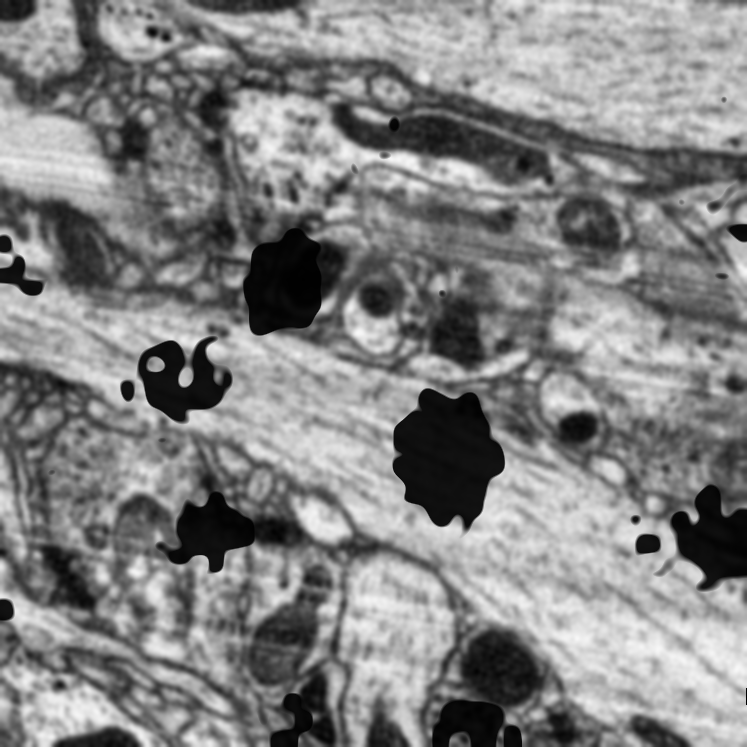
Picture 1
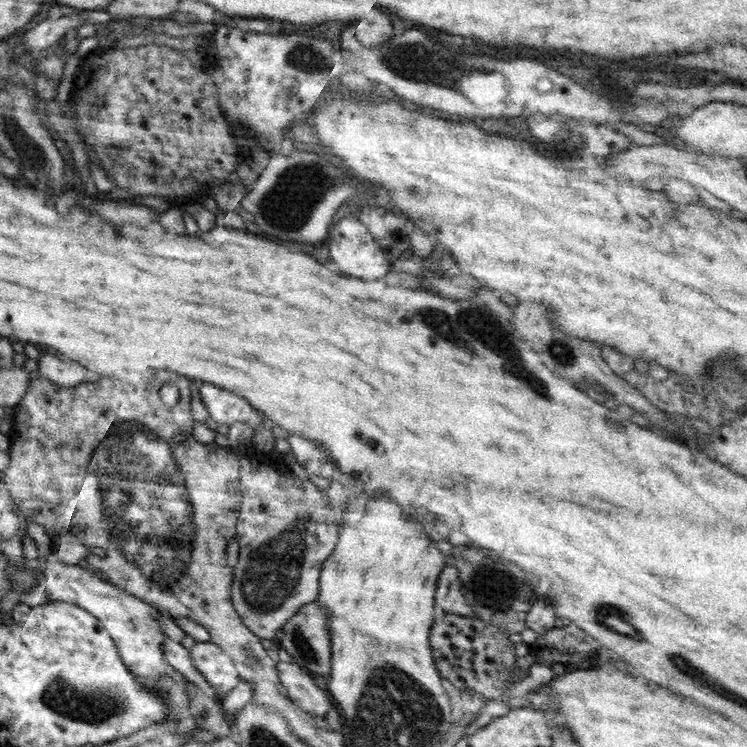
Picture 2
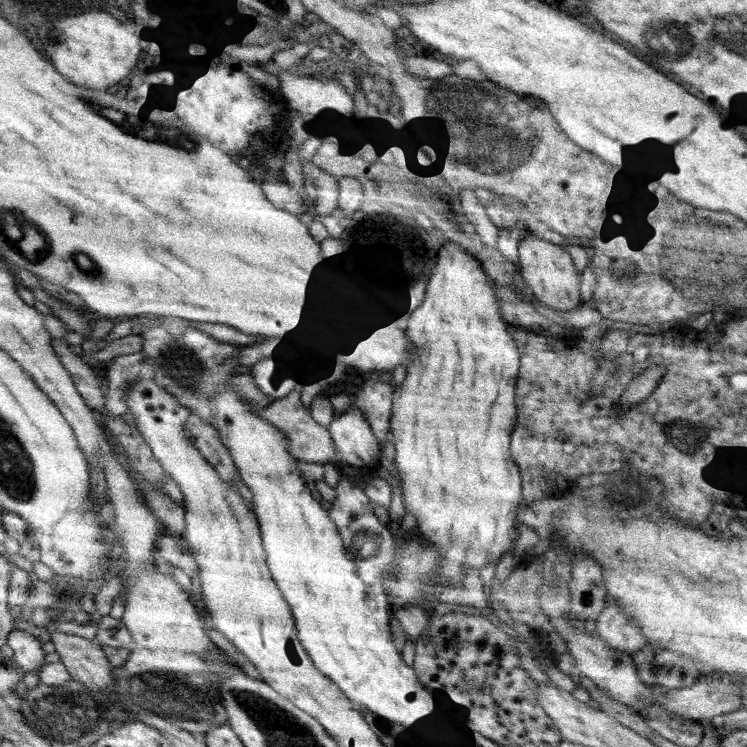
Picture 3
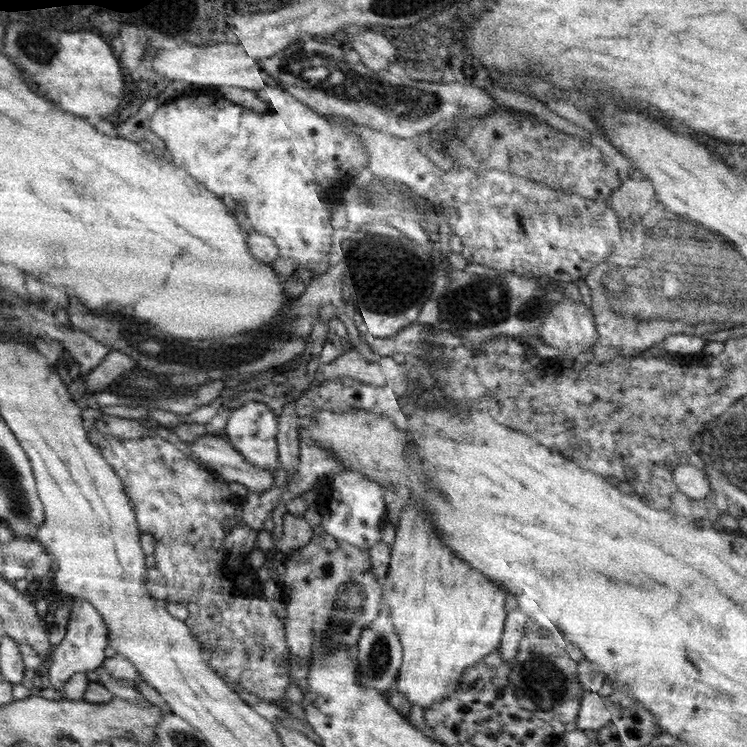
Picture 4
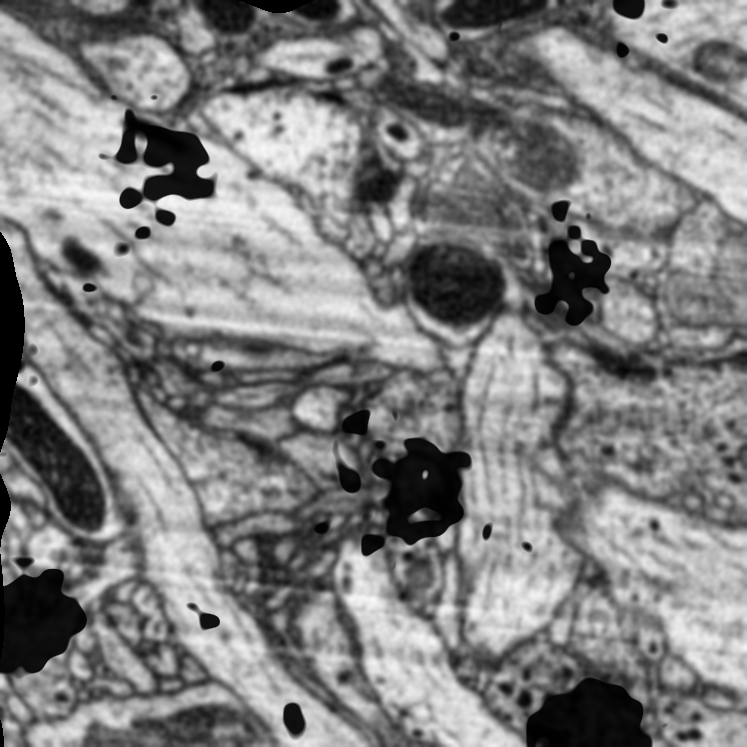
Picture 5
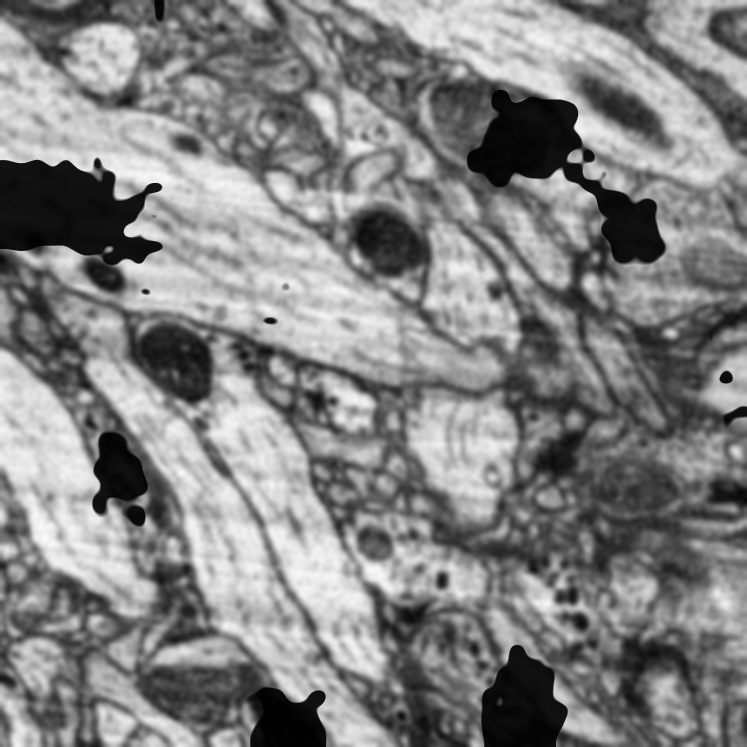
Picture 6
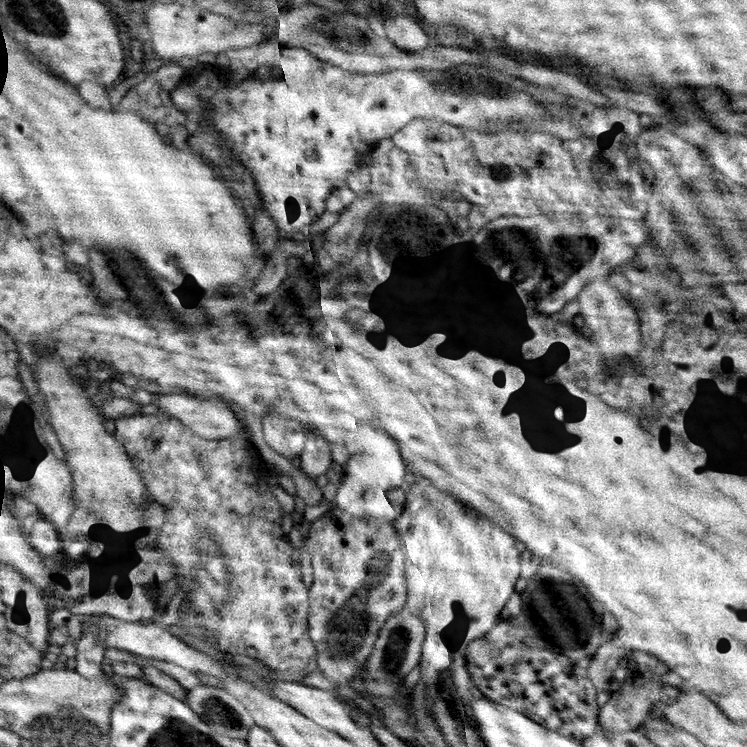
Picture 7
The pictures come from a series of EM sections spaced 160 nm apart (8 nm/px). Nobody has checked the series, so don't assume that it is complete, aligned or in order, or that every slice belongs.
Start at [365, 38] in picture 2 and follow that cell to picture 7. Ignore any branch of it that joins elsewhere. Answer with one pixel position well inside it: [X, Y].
[401, 30]

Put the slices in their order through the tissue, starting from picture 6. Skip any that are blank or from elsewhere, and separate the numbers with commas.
6, 3, 5, 4, 7, 1, 2

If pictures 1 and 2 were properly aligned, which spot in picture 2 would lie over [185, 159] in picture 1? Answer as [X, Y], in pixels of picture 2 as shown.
[154, 104]

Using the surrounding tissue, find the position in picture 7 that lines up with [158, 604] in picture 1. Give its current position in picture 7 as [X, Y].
[219, 604]

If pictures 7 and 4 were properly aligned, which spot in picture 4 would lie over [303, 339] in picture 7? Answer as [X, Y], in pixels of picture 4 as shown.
[282, 373]

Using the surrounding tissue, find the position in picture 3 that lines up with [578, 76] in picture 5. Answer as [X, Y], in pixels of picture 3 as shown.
[516, 52]

